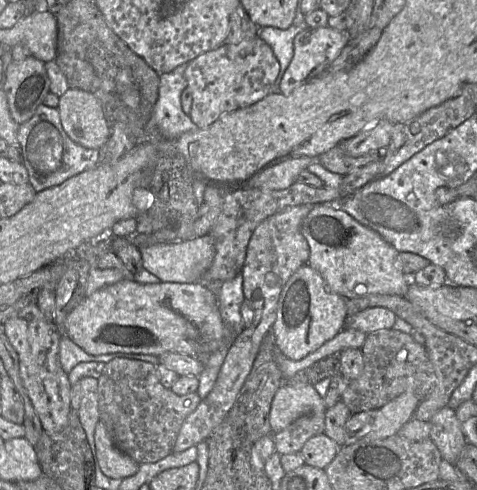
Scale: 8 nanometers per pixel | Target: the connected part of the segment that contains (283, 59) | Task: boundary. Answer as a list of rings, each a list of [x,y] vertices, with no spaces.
[[[306,23],[291,25],[288,29],[279,29],[270,26],[259,28],[258,36],[271,47],[280,64],[279,74],[275,81],[275,92],[279,92],[280,81],[292,60],[294,38],[306,28],[308,28]]]

